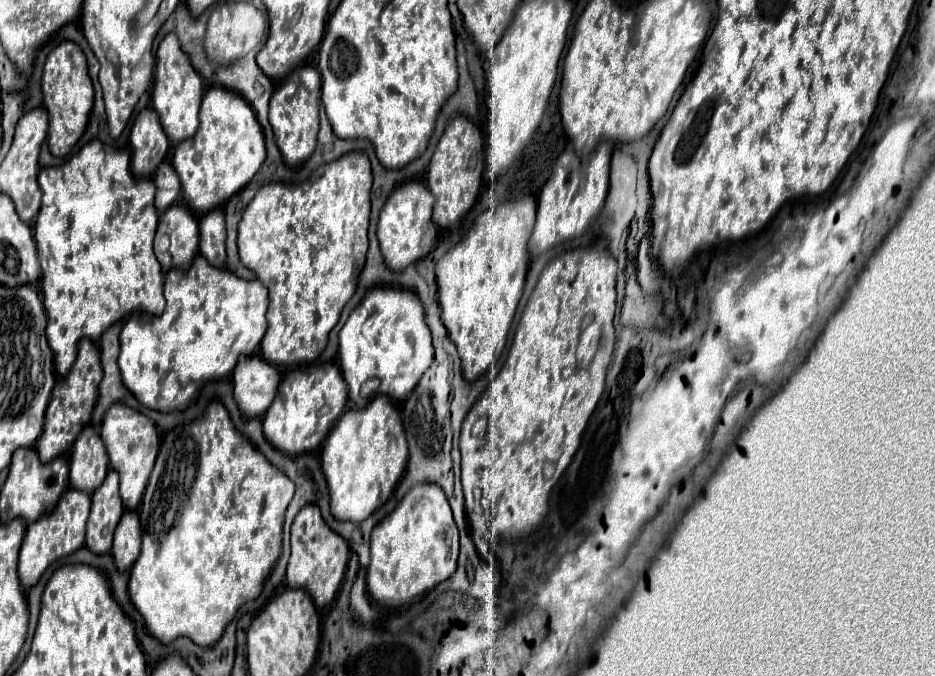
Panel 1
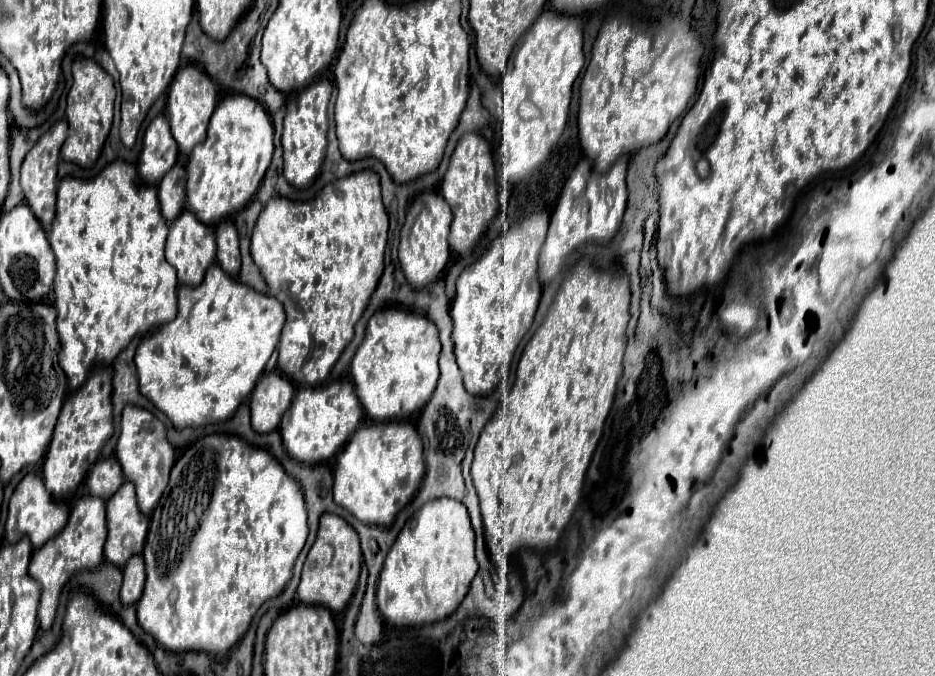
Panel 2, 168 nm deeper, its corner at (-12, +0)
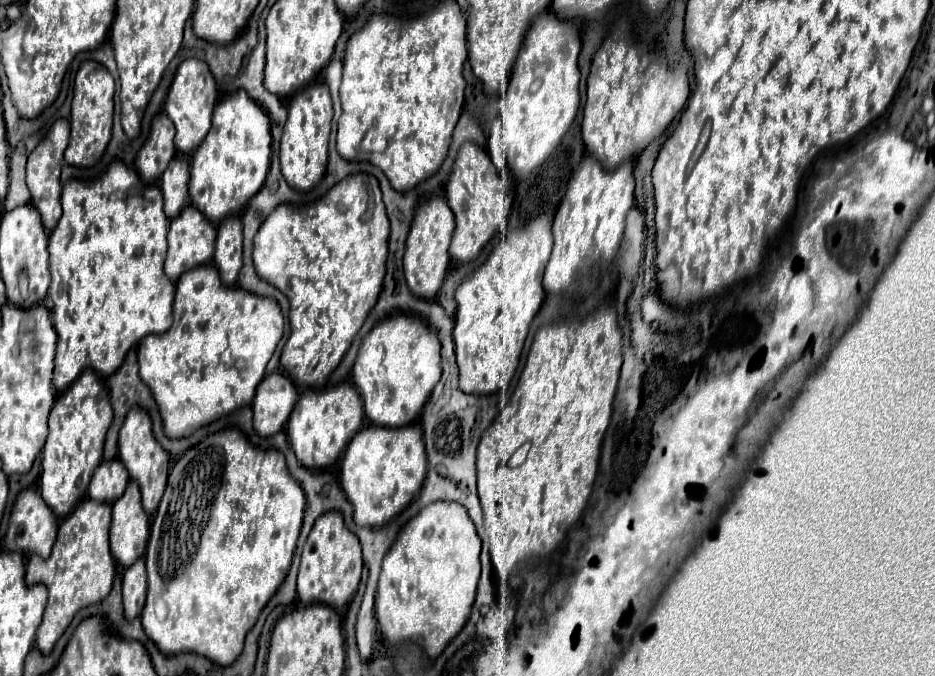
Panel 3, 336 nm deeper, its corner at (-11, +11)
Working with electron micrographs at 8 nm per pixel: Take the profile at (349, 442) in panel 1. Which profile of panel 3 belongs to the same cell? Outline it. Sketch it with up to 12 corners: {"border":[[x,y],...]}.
{"border":[[418,426],[360,430],[340,484],[360,526],[380,528],[420,492]]}

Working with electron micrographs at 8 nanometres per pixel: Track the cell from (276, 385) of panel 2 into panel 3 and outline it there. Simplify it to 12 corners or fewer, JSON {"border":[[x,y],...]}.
{"border":[[278,372],[266,376],[252,402],[262,438],[284,430],[298,388]]}

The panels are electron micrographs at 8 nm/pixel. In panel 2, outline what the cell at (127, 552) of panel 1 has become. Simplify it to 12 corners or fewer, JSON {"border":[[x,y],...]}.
{"border":[[133,555],[123,567],[121,601],[137,603],[145,583],[145,563]]}

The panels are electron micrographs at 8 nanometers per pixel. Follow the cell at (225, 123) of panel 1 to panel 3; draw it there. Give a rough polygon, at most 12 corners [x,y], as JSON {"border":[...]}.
{"border":[[238,90],[194,152],[192,204],[218,224],[270,168],[270,118]]}

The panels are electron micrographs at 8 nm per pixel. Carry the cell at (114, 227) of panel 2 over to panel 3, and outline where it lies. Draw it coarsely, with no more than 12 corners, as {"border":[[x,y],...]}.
{"border":[[112,162],[48,240],[58,392],[164,334],[170,220]]}

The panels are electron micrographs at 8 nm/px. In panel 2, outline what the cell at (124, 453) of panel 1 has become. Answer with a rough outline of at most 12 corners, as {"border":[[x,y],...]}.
{"border":[[127,405],[115,457],[149,517],[175,449],[165,425]]}

